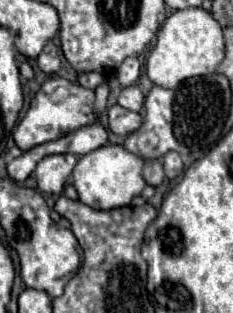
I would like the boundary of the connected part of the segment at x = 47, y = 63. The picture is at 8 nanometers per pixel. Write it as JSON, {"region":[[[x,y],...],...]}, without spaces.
{"region":[[[48,42],[48,44],[44,46],[44,50],[42,50],[42,54],[38,56],[38,68],[40,68],[44,74],[48,74],[48,76],[52,76],[52,74],[56,74],[56,72],[60,70],[58,50],[56,50],[56,46],[54,46],[52,42]]]}

